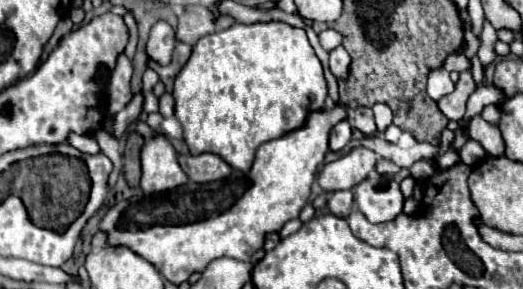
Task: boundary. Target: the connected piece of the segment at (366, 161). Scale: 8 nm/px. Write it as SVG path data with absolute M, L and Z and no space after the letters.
M355 147L345 157L327 163L319 175L317 183L325 191L339 191L339 189L353 189L357 183L367 179L367 175L375 169L377 155L367 147Z

